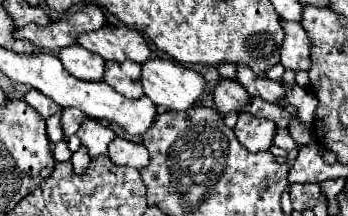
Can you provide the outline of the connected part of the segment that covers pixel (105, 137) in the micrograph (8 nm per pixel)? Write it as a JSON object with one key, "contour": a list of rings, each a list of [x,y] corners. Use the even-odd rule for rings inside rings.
{"contour":[[[85,118],[81,122],[77,136],[81,138],[81,144],[85,144],[89,148],[91,158],[95,158],[99,154],[107,154],[107,146],[115,138],[115,132],[107,126],[103,126],[99,120]]]}

